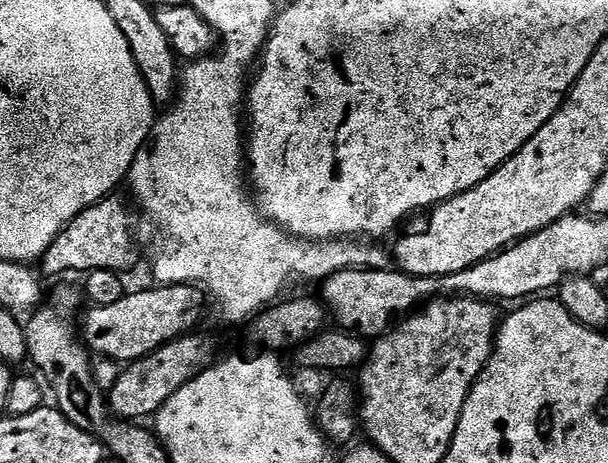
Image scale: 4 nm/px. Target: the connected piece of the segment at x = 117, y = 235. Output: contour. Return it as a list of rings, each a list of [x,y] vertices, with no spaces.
[[[108,197],[85,209],[49,245],[44,253],[42,274],[67,275],[70,271],[90,273],[95,270],[109,270],[126,273],[135,263],[131,252],[131,211],[116,197]]]

